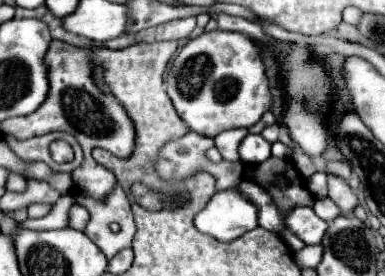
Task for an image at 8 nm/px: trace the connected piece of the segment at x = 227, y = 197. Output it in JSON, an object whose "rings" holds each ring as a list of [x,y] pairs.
{"rings":[[[235,190],[215,192],[207,206],[195,214],[195,228],[219,240],[235,240],[257,226],[257,210]]]}

